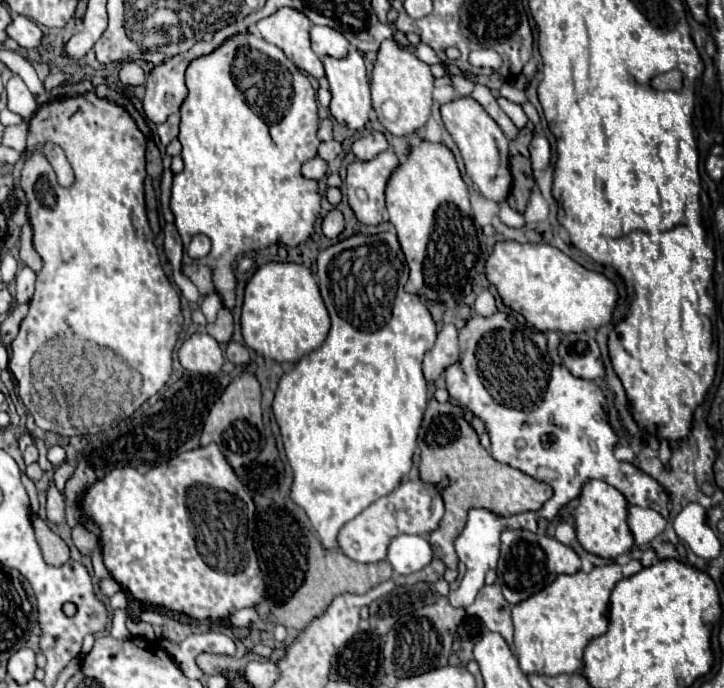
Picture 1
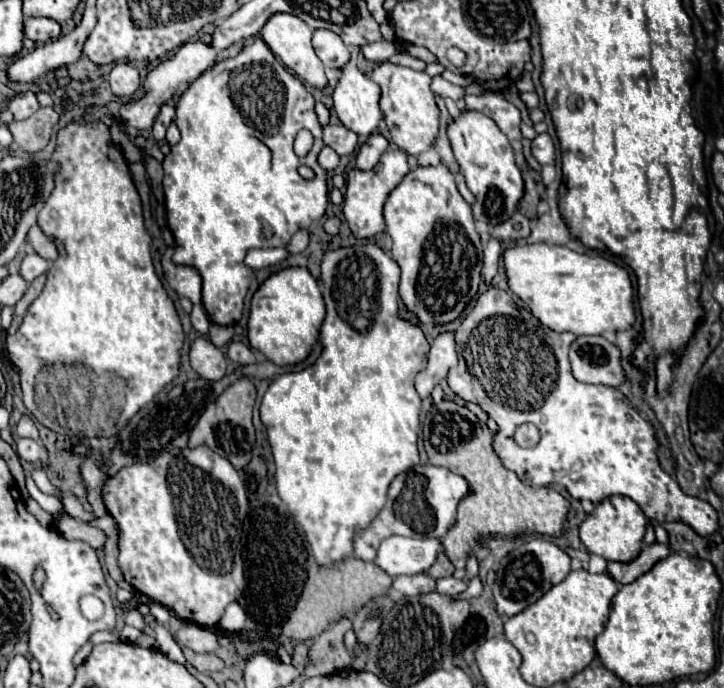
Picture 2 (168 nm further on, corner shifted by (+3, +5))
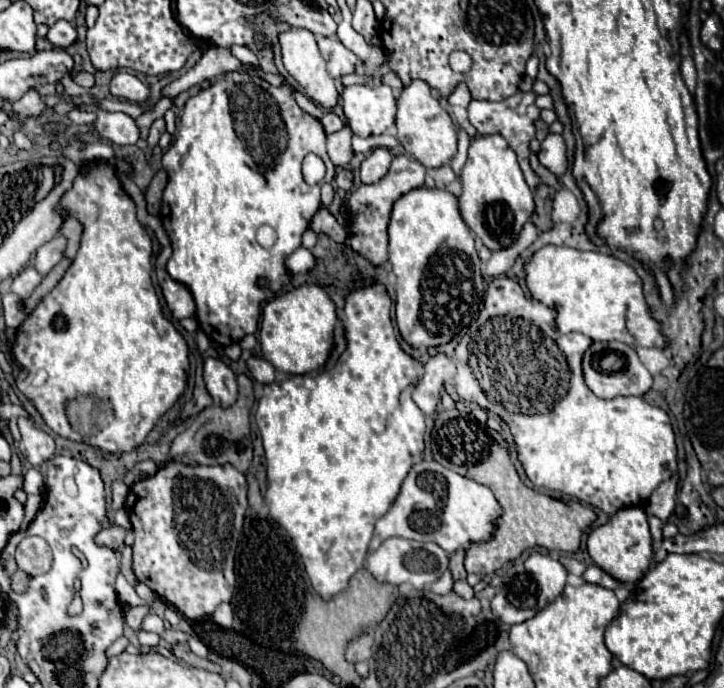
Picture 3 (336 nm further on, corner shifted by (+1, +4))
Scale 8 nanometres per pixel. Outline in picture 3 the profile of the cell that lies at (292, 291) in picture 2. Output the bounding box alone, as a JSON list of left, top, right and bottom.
[260,285,336,375]

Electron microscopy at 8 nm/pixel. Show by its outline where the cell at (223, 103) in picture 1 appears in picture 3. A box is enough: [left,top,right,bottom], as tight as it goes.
[160,73,334,347]

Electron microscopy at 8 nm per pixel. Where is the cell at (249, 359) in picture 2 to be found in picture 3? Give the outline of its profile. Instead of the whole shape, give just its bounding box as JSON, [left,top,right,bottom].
[246,357,276,383]

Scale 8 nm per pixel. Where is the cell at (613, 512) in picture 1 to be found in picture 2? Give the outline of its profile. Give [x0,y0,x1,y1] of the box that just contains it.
[580,496,646,562]

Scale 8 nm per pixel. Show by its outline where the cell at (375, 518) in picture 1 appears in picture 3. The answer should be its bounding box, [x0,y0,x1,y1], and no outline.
[370,461,502,553]

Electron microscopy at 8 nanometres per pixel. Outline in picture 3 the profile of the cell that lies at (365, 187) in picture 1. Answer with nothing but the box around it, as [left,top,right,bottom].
[348,155,426,267]

